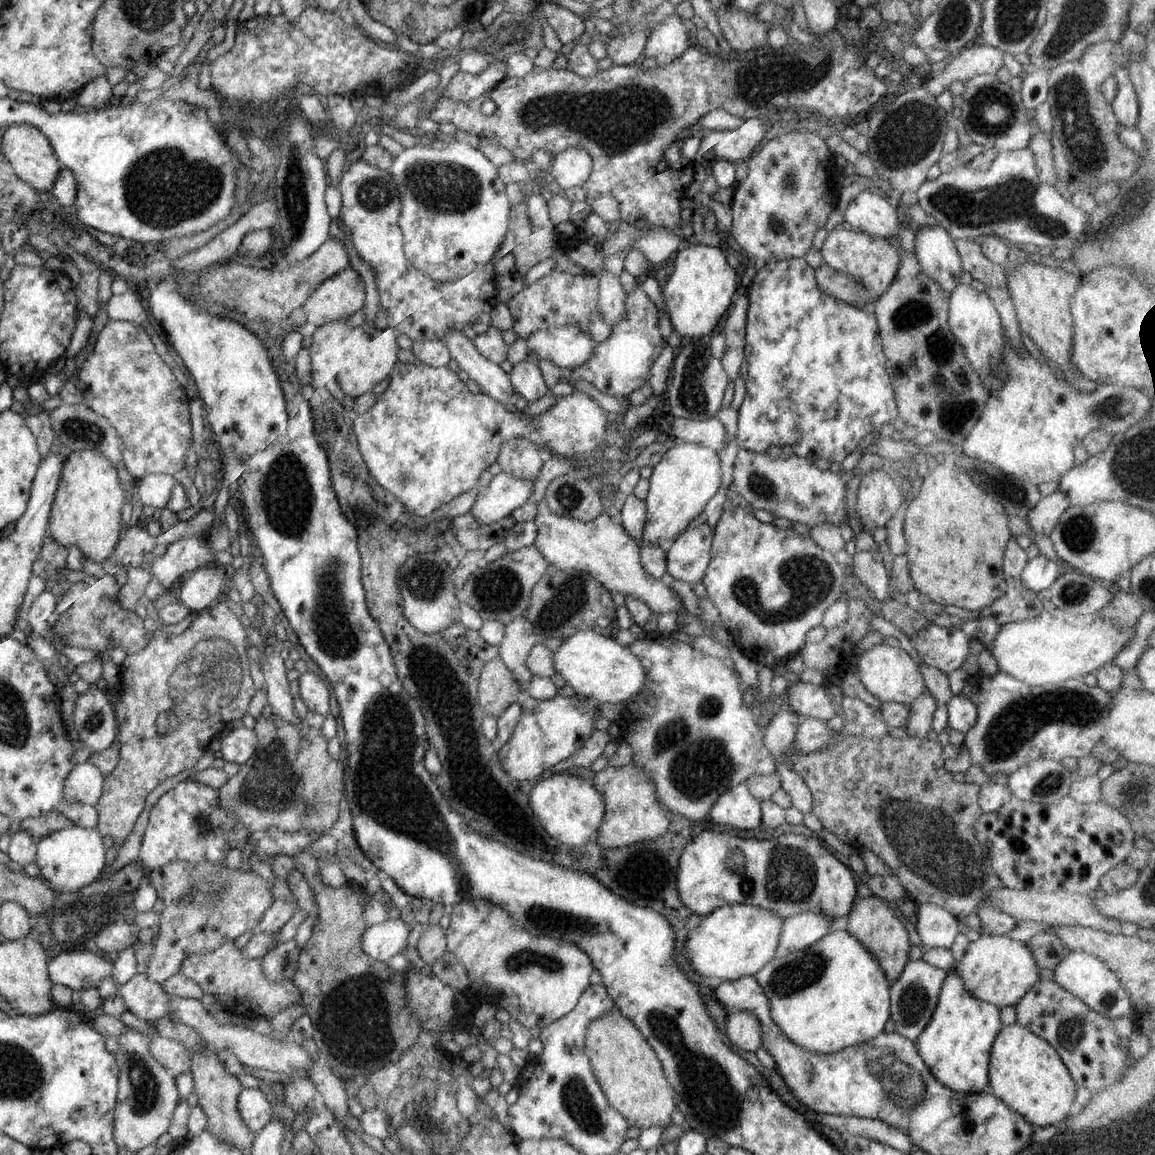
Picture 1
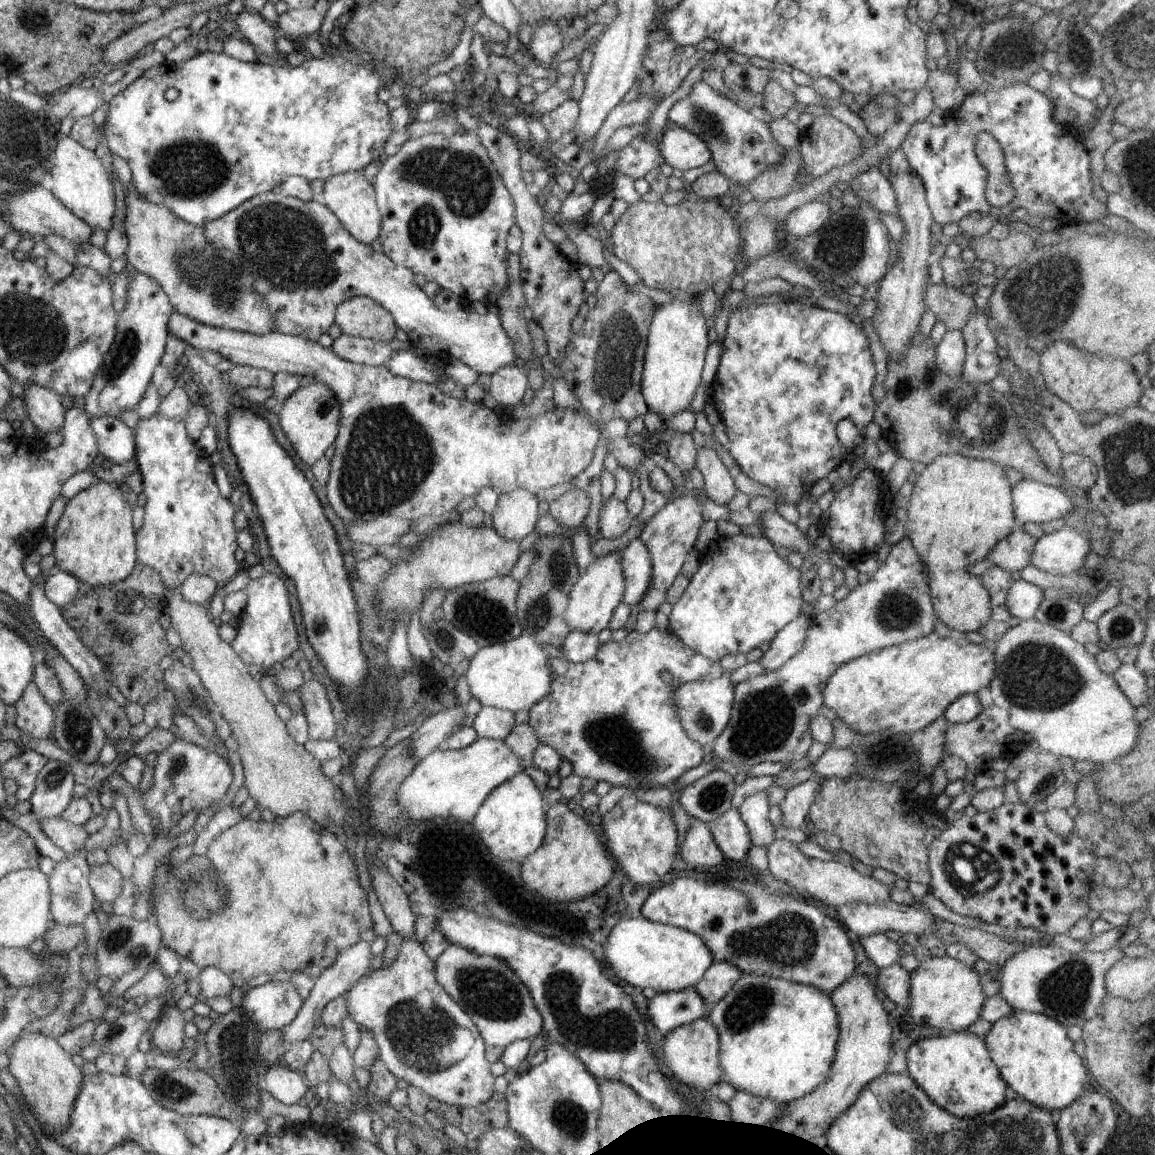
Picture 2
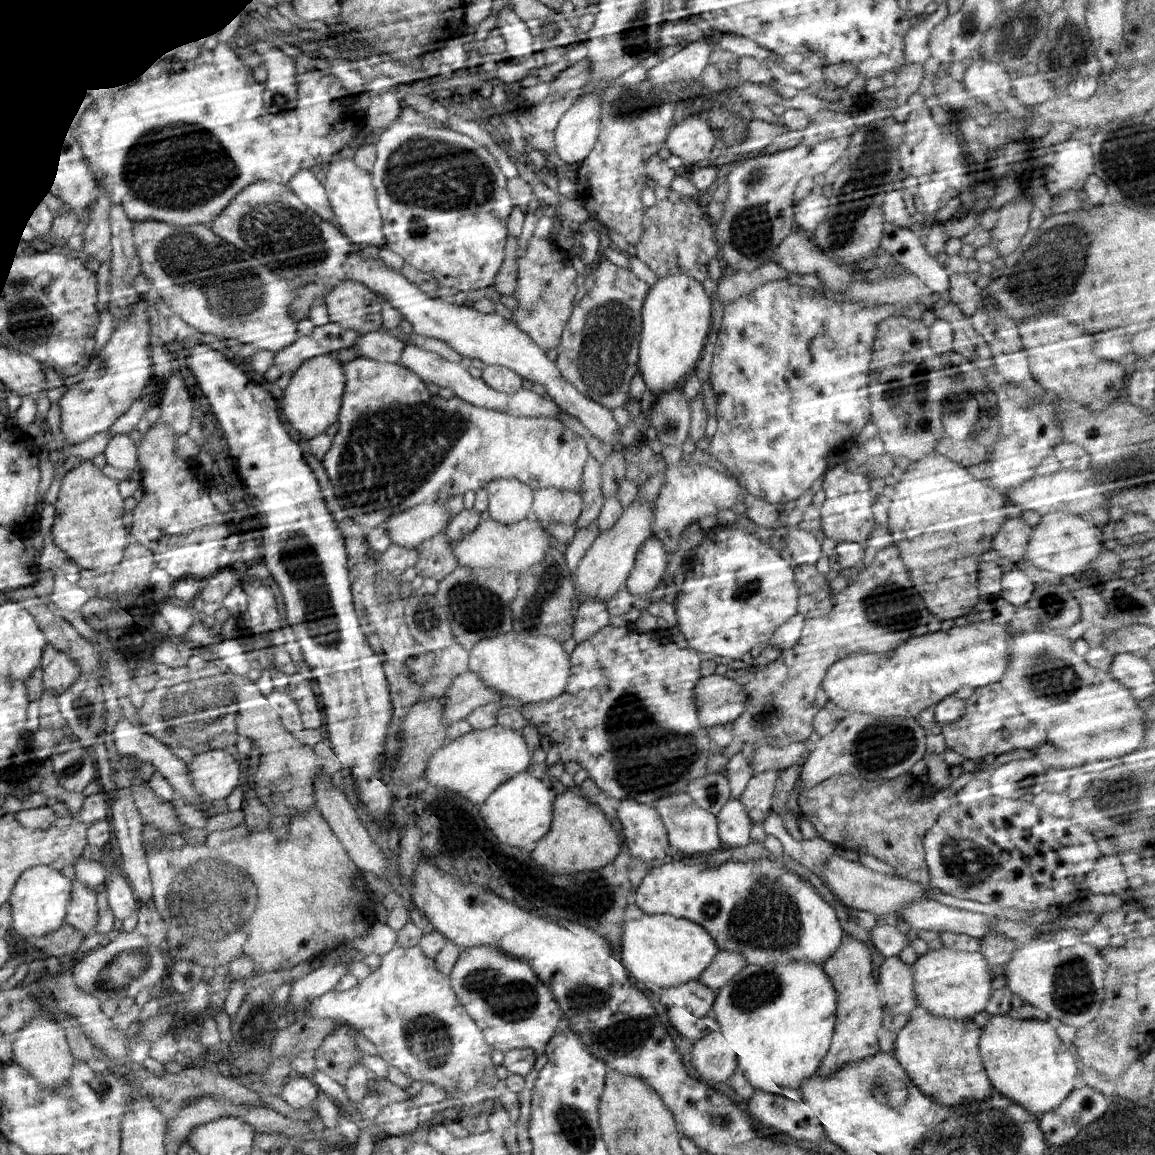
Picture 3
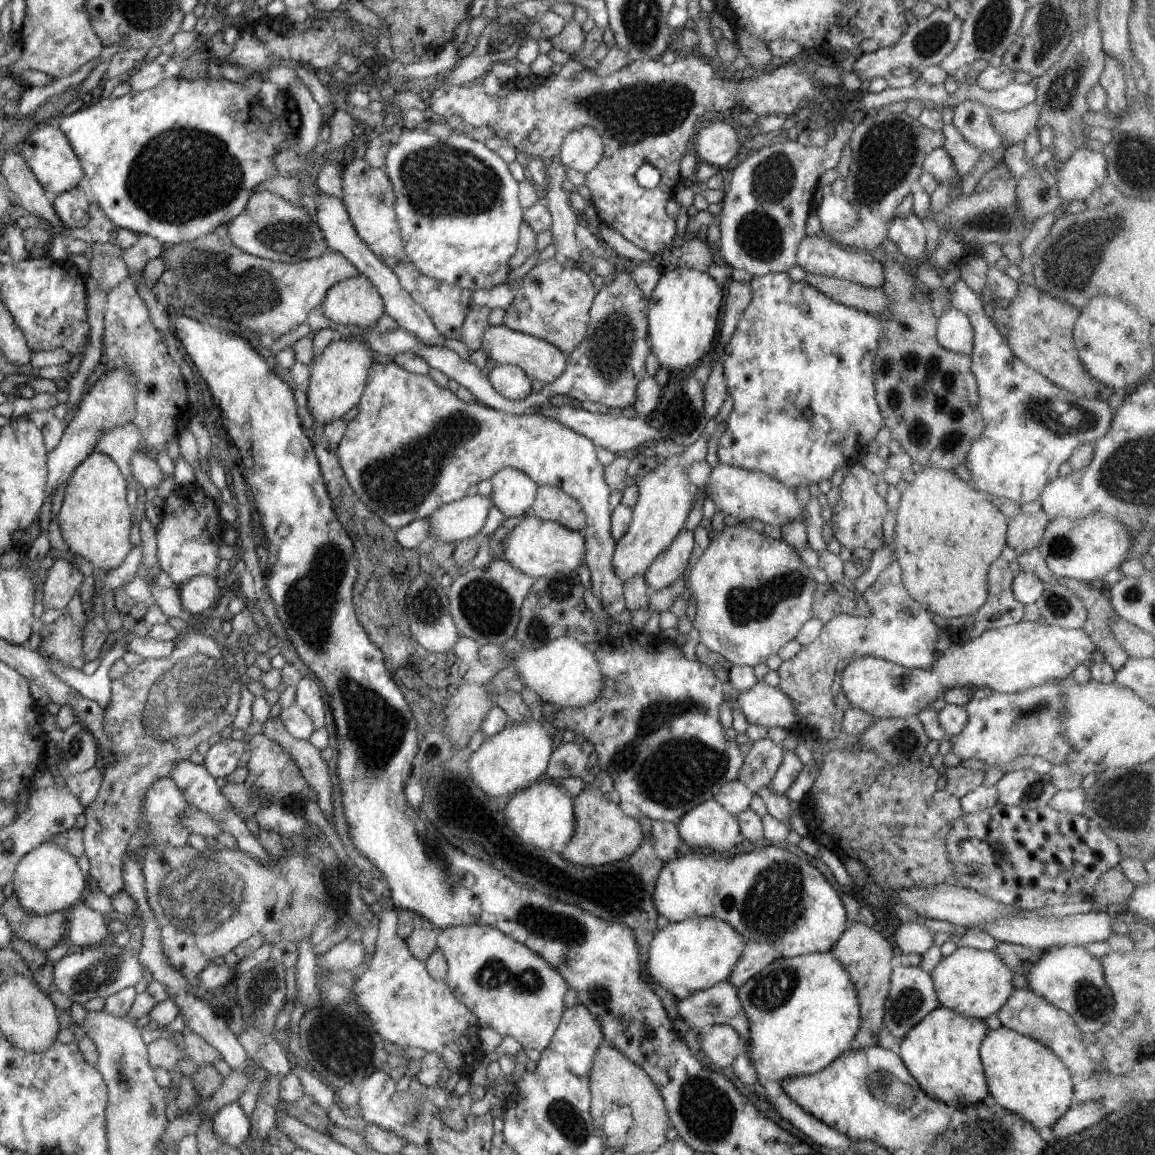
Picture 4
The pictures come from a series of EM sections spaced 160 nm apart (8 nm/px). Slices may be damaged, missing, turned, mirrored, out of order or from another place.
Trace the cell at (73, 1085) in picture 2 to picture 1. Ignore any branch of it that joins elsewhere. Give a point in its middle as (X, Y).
(18, 968)

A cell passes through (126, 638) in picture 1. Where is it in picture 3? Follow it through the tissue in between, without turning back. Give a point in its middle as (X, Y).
(59, 673)

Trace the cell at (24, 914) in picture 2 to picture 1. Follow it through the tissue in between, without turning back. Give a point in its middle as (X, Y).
(70, 860)

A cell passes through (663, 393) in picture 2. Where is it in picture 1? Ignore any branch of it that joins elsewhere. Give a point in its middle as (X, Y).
(698, 295)

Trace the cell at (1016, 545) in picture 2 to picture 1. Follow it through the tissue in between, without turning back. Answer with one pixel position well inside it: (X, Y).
(1047, 512)

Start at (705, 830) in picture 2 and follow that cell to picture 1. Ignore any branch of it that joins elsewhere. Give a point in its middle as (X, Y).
(741, 809)

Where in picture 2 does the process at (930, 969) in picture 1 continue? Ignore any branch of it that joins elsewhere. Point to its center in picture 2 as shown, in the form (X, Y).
(894, 980)

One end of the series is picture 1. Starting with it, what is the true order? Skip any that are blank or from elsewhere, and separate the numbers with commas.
1, 4, 3, 2

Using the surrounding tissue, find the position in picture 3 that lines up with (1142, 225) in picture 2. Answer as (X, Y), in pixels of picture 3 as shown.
(1134, 219)

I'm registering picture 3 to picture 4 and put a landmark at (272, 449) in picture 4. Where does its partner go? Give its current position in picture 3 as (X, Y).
(264, 443)

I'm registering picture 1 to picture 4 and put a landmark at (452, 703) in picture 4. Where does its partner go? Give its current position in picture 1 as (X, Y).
(462, 696)

